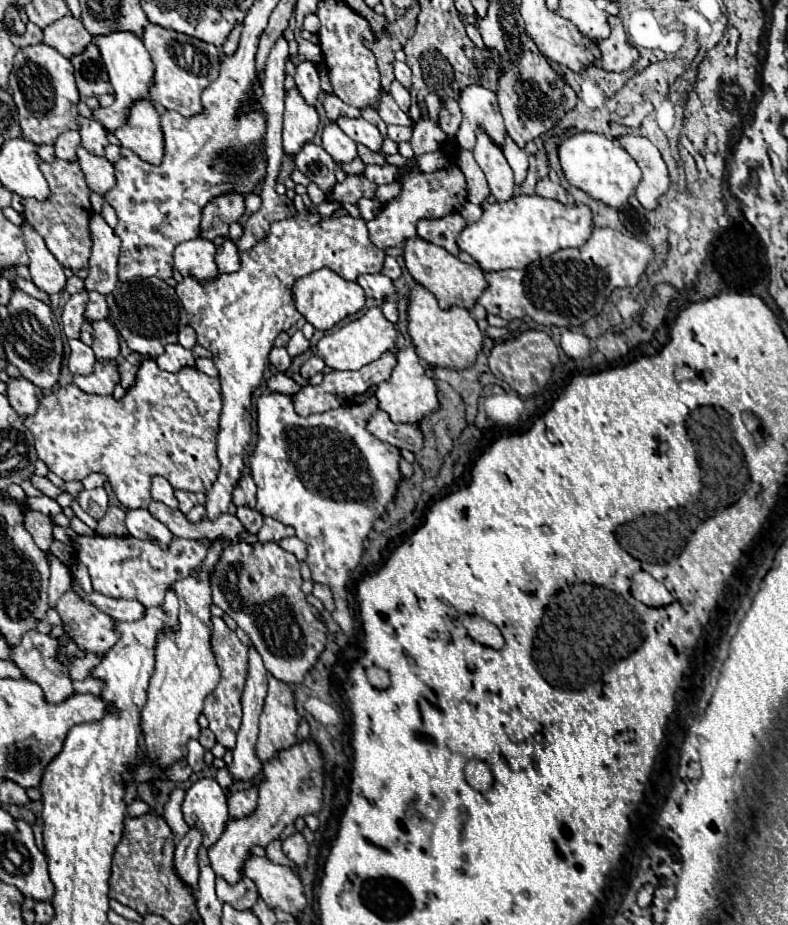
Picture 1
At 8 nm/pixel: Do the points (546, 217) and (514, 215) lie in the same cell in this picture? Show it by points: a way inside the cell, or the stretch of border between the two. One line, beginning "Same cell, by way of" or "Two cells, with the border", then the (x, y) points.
Same cell, by way of (544, 206)

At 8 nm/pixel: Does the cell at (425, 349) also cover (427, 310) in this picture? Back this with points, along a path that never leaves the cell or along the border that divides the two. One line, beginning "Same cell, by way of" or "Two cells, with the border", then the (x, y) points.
Same cell, by way of (421, 343)

